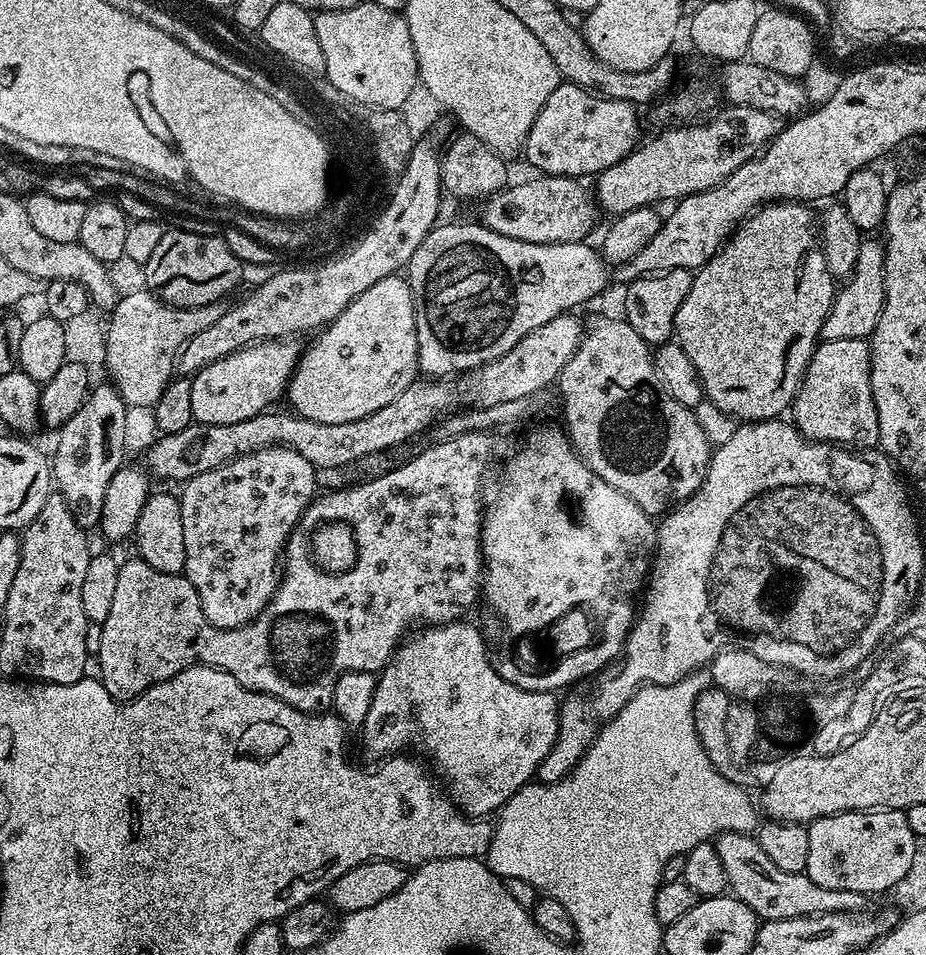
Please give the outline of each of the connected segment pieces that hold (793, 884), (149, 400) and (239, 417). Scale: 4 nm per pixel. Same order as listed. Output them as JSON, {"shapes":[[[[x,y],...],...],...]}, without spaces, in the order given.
{"shapes":[[[[722,832],[715,837],[714,847],[718,858],[722,858],[722,868],[728,879],[731,895],[740,900],[761,921],[789,920],[803,916],[821,916],[827,912],[859,912],[865,907],[865,893],[830,890],[818,886],[802,872],[778,870],[774,862],[758,846],[755,835],[747,832]]],[[[145,290],[134,294],[126,294],[117,299],[116,305],[110,309],[106,331],[104,333],[104,365],[108,370],[107,379],[122,399],[125,405],[136,408],[151,409],[158,402],[162,390],[174,378],[176,358],[183,350],[184,344],[194,338],[202,330],[206,330],[214,322],[218,322],[222,311],[219,303],[207,304],[201,308],[172,308],[160,301],[159,296]]],[[[284,338],[253,342],[191,377],[192,419],[197,424],[229,424],[254,418],[273,407],[276,399],[283,397],[296,371],[302,348]]]]}

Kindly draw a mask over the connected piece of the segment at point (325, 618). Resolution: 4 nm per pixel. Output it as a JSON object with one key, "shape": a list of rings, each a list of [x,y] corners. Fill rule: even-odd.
{"shape":[[[475,431],[468,433],[460,433],[456,437],[450,437],[446,441],[442,441],[440,443],[434,442],[431,443],[431,447],[426,449],[425,452],[420,452],[417,456],[412,456],[408,460],[408,464],[400,464],[397,463],[395,466],[391,467],[388,472],[383,474],[373,475],[371,478],[365,479],[368,480],[365,484],[356,484],[353,488],[348,488],[345,492],[332,492],[328,496],[328,501],[324,504],[324,512],[325,517],[328,520],[342,520],[344,523],[349,524],[352,528],[353,532],[356,533],[356,561],[352,563],[351,568],[346,572],[337,572],[335,574],[331,572],[325,572],[323,568],[317,568],[312,558],[309,556],[307,551],[304,552],[300,548],[292,548],[289,547],[286,552],[286,559],[282,564],[282,579],[277,583],[269,601],[264,605],[264,611],[260,613],[259,616],[256,617],[255,620],[251,620],[249,624],[244,624],[240,628],[216,628],[213,624],[208,621],[206,618],[206,614],[202,610],[202,606],[200,605],[200,599],[198,598],[198,594],[194,590],[194,586],[192,583],[188,581],[188,577],[183,574],[177,574],[174,572],[163,572],[162,570],[154,570],[154,566],[150,566],[145,562],[145,560],[141,560],[139,558],[133,558],[133,560],[123,561],[120,564],[120,569],[118,570],[118,587],[116,593],[114,594],[114,602],[110,606],[110,614],[106,614],[106,618],[104,619],[103,624],[99,625],[98,632],[100,632],[100,649],[98,649],[98,655],[101,660],[102,666],[102,676],[101,681],[103,683],[104,689],[108,691],[111,696],[115,698],[115,700],[121,702],[127,702],[130,700],[136,699],[137,696],[140,696],[144,692],[148,691],[149,688],[153,688],[155,684],[161,684],[164,680],[169,680],[170,678],[174,678],[174,674],[176,672],[181,672],[182,670],[186,670],[187,668],[192,667],[194,664],[206,664],[210,668],[220,668],[223,672],[230,673],[234,678],[238,678],[238,682],[242,686],[246,686],[251,692],[261,692],[262,694],[266,694],[267,696],[277,696],[279,700],[282,702],[286,702],[290,707],[296,708],[300,712],[306,712],[309,714],[315,713],[317,710],[324,710],[331,705],[332,695],[334,694],[334,686],[338,682],[338,678],[343,672],[374,672],[379,673],[380,669],[384,667],[385,664],[388,663],[388,659],[392,656],[392,653],[396,651],[398,645],[401,643],[402,637],[405,635],[404,627],[407,626],[408,623],[419,625],[421,622],[427,622],[429,625],[433,624],[446,624],[453,620],[459,620],[465,614],[464,611],[467,610],[468,607],[471,606],[472,603],[477,603],[478,597],[481,595],[481,587],[482,587],[482,553],[480,550],[480,522],[482,519],[482,500],[480,504],[480,479],[484,476],[484,467],[488,464],[488,459],[492,456],[492,440],[491,435],[487,431]]]}

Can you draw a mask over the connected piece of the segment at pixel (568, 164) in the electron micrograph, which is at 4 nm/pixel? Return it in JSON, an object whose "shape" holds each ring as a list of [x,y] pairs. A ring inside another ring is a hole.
{"shape":[[[561,82],[554,94],[546,98],[538,118],[534,118],[534,126],[530,126],[528,136],[524,140],[522,156],[536,167],[535,171],[550,176],[575,176],[577,178],[595,177],[614,166],[622,158],[626,158],[637,147],[640,136],[640,120],[636,117],[637,109],[626,100],[615,100],[609,96],[601,96],[580,88],[576,84]]]}

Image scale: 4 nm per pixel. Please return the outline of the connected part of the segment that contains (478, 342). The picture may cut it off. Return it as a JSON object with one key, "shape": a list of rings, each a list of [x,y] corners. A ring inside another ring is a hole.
{"shape":[[[476,222],[476,224],[443,224],[441,223],[426,234],[422,246],[418,246],[418,250],[414,250],[414,258],[410,258],[406,269],[406,279],[416,303],[419,371],[425,377],[448,378],[453,374],[464,374],[469,370],[475,370],[481,364],[489,364],[491,360],[497,360],[502,354],[509,352],[519,340],[526,338],[526,334],[530,334],[535,328],[541,328],[546,322],[571,313],[578,304],[584,304],[587,300],[594,299],[603,290],[604,283],[608,280],[607,270],[609,271],[609,269],[606,267],[606,261],[593,245],[591,248],[591,243],[584,242],[579,246],[574,242],[535,244],[498,234],[494,230],[484,227],[480,222]]]}

